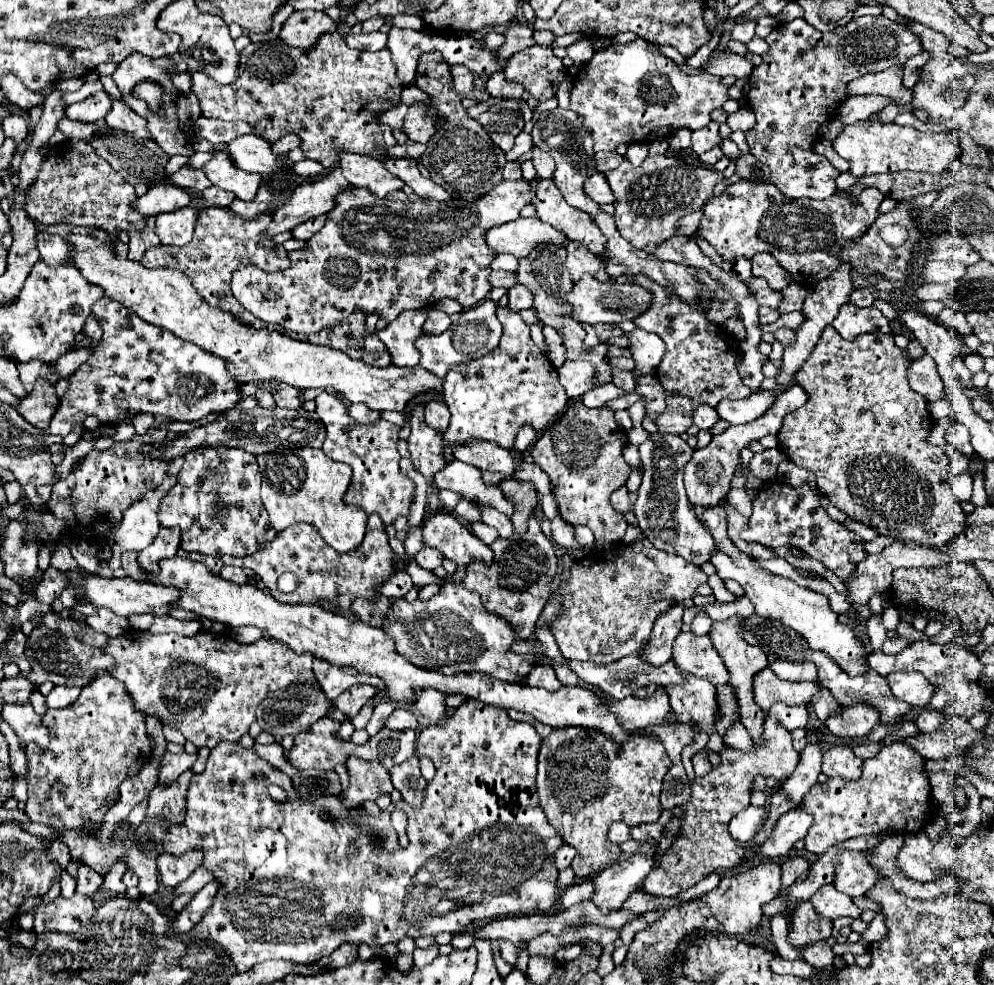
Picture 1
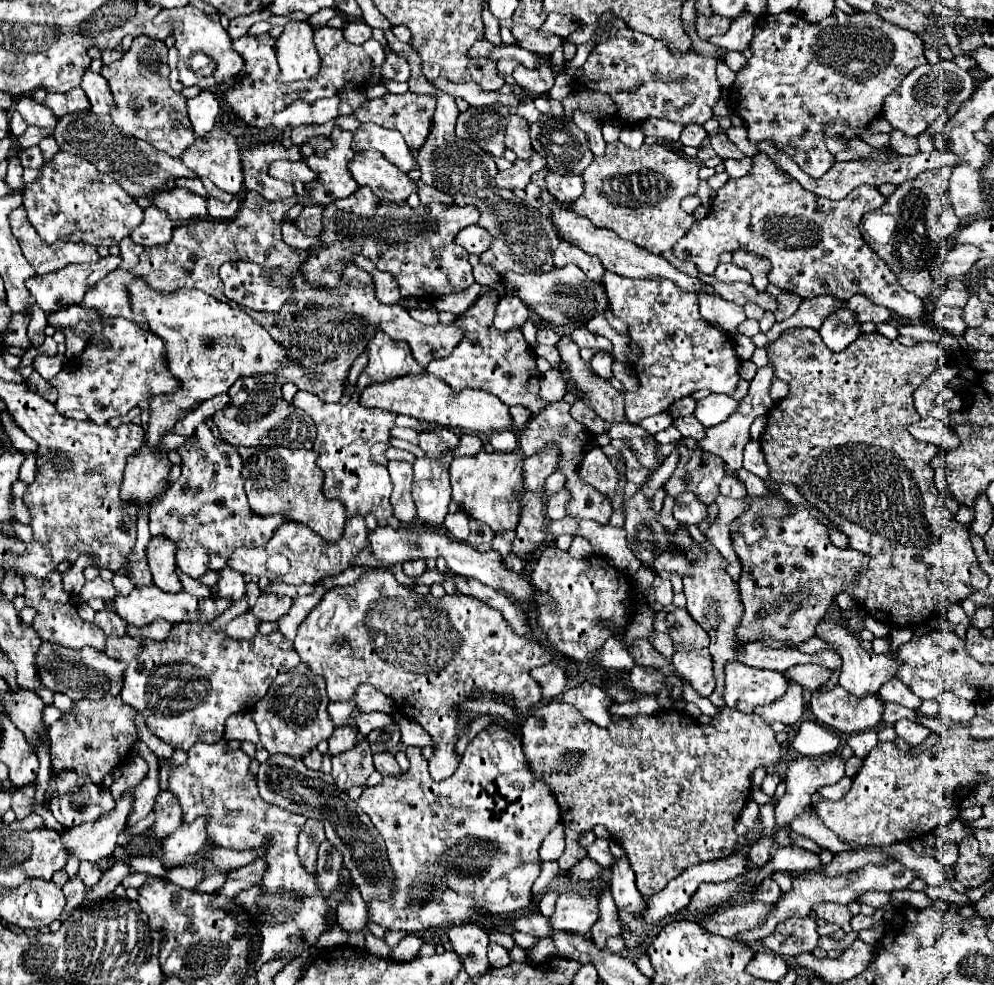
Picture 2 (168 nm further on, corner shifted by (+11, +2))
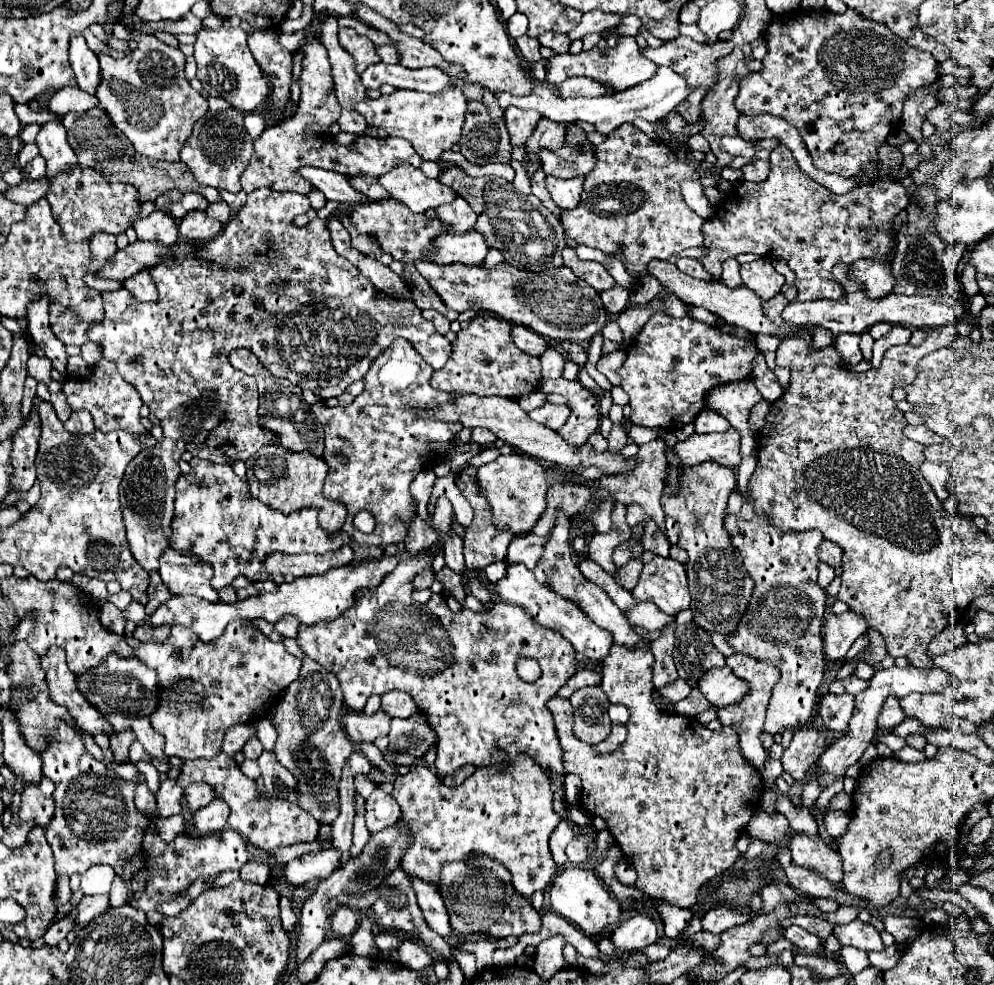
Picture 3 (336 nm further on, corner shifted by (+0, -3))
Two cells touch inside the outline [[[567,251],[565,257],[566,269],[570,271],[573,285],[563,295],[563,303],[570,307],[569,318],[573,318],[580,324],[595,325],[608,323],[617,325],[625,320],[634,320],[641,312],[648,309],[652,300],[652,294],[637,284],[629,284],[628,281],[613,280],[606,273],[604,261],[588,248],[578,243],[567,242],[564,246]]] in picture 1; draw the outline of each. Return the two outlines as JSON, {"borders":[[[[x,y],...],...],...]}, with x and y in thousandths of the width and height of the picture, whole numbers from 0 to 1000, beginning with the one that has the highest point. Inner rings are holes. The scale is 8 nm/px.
{"borders":[[[[570,246],[567,251],[570,255],[570,261],[568,261],[569,273],[573,275],[576,285],[584,284],[587,278],[594,278],[604,286],[617,284],[610,277],[607,263],[596,258],[592,255],[592,252],[576,246]]],[[[587,278],[584,284],[576,285],[574,293],[566,299],[565,304],[566,308],[573,312],[572,323],[586,330],[603,328],[621,330],[629,325],[636,326],[644,321],[645,317],[649,317],[656,305],[656,298],[641,288],[633,288],[626,283],[604,286],[594,278]]]]}

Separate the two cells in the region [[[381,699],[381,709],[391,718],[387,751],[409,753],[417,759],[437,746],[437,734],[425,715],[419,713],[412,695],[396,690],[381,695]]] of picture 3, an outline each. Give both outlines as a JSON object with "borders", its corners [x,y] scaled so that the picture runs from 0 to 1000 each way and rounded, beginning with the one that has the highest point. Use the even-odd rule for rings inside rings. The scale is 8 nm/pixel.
{"borders":[[[[393,702],[393,704],[383,706],[383,710],[383,720],[390,724],[392,729],[410,730],[410,728],[422,723],[414,706],[406,702]]],[[[422,723],[410,730],[393,729],[389,748],[392,751],[389,762],[411,764],[419,771],[427,769],[441,755],[439,743],[432,738],[428,726]]]]}

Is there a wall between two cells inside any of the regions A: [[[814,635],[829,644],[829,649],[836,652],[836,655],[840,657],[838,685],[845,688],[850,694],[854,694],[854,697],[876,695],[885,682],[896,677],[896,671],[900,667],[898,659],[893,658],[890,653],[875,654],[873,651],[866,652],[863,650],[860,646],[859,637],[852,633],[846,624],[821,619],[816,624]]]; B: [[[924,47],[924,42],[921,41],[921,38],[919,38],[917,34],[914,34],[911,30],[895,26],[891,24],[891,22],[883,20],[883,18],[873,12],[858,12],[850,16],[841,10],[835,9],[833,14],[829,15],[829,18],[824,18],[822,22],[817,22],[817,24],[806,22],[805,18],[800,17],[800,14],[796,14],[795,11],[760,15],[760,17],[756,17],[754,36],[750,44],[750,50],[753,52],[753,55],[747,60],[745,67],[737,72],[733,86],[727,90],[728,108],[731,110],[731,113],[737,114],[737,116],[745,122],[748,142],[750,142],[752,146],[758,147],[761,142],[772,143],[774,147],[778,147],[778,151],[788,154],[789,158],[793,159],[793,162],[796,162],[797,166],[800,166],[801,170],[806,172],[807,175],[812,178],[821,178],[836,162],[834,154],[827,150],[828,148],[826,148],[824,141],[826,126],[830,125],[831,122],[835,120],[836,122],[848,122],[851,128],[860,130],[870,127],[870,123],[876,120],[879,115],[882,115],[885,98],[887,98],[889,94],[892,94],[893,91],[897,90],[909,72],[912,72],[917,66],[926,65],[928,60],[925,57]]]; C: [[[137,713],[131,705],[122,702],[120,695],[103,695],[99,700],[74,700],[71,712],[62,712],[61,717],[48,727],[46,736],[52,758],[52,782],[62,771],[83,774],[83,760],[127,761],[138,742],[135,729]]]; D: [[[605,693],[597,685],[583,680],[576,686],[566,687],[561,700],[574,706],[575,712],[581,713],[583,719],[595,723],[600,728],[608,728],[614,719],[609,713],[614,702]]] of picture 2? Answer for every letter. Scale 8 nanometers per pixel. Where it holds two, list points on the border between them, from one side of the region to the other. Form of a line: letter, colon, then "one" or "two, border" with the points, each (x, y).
A: one
B: one
C: one
D: one

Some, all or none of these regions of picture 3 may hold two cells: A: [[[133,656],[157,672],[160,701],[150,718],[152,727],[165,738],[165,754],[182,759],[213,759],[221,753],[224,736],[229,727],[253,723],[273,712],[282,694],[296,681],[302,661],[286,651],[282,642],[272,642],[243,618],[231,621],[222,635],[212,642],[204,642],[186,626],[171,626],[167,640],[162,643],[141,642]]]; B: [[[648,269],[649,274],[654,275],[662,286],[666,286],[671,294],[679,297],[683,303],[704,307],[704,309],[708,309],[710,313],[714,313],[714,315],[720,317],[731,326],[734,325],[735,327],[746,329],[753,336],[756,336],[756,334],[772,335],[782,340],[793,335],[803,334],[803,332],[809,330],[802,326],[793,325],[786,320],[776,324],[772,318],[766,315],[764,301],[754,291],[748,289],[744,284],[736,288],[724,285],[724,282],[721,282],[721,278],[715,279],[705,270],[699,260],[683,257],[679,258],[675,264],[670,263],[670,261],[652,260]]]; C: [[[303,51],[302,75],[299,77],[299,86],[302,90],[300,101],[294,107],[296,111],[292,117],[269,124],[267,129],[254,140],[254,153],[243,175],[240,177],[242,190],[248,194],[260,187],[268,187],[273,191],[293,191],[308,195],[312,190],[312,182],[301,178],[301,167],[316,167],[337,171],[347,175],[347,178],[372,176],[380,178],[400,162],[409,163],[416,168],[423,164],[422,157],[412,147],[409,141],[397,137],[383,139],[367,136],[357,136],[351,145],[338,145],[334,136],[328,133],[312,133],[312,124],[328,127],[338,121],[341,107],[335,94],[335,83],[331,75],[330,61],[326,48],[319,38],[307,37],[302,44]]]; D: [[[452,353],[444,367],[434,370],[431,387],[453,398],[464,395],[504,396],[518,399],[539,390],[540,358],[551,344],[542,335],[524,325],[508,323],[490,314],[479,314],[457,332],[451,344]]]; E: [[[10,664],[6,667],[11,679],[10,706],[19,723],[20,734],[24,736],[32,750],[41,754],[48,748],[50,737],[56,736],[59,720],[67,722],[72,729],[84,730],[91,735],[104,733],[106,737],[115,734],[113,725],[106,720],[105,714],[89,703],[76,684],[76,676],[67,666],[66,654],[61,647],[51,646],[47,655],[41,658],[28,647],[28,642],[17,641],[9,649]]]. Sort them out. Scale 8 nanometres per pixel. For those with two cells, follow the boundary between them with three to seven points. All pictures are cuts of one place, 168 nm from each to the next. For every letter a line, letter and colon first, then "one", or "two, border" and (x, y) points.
A: one
B: two, border (674, 264), (683, 272), (695, 278), (720, 281)
C: one
D: two, border (513, 324), (510, 331), (513, 342), (521, 350), (538, 358)
E: two, border (41, 658), (40, 665), (45, 675), (49, 695), (68, 712), (80, 728)

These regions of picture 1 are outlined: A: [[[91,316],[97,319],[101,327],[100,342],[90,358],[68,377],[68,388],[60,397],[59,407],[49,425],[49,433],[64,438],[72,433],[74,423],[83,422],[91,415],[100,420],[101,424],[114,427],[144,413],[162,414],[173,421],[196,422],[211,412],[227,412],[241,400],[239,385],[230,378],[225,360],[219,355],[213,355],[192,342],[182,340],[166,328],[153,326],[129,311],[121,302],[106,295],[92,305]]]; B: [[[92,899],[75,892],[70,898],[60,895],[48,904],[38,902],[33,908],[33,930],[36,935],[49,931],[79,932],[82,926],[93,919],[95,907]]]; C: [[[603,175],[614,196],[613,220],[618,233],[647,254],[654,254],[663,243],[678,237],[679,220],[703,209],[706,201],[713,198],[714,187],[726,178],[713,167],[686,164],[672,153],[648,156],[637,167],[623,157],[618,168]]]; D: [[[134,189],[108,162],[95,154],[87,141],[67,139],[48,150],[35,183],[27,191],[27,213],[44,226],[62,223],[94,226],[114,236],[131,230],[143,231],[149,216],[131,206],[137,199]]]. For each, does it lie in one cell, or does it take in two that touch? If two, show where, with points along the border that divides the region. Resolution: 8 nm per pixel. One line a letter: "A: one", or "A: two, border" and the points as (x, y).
A: one
B: one
C: one
D: one

